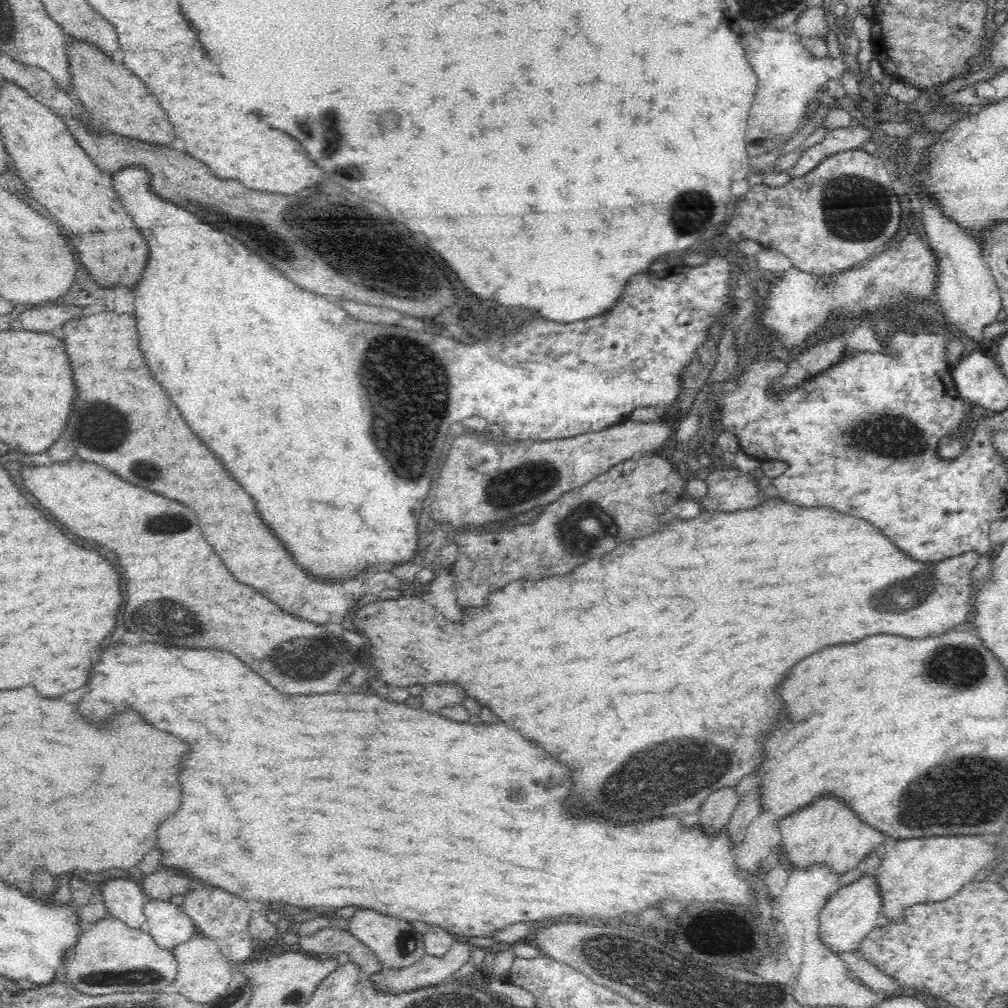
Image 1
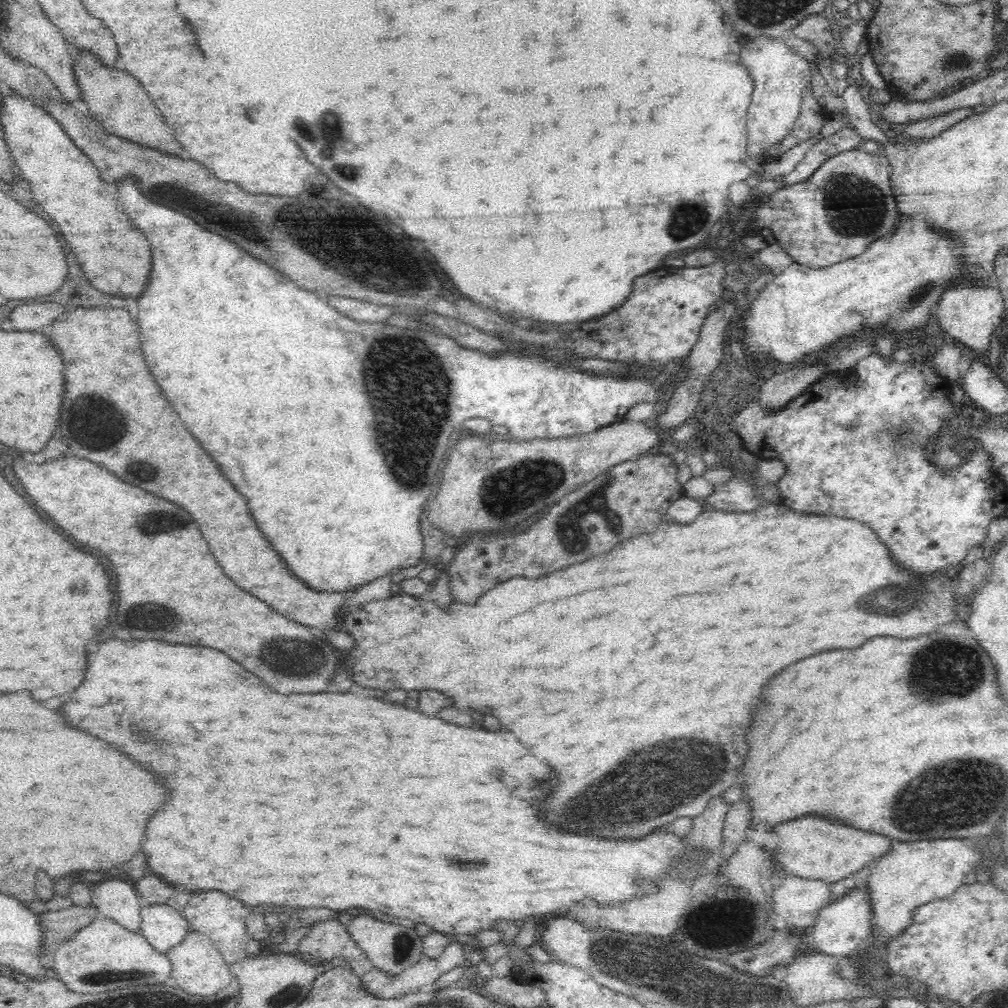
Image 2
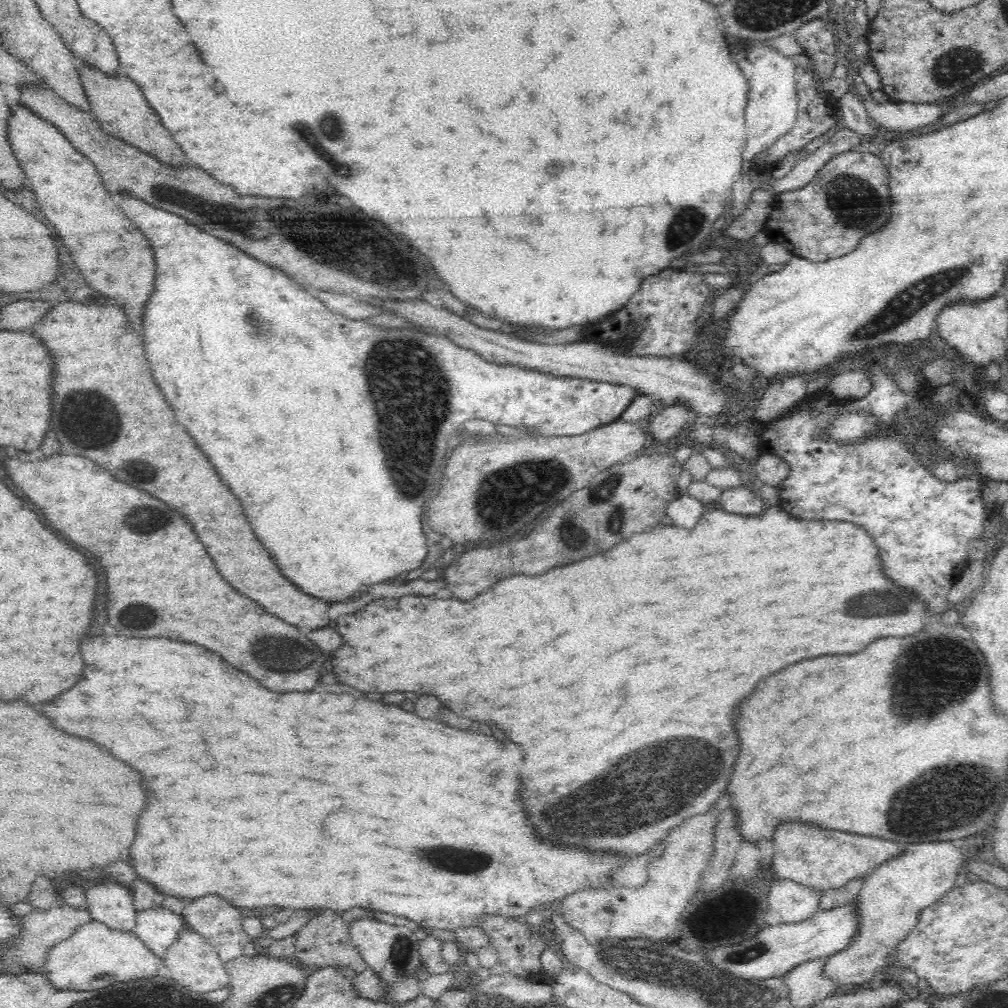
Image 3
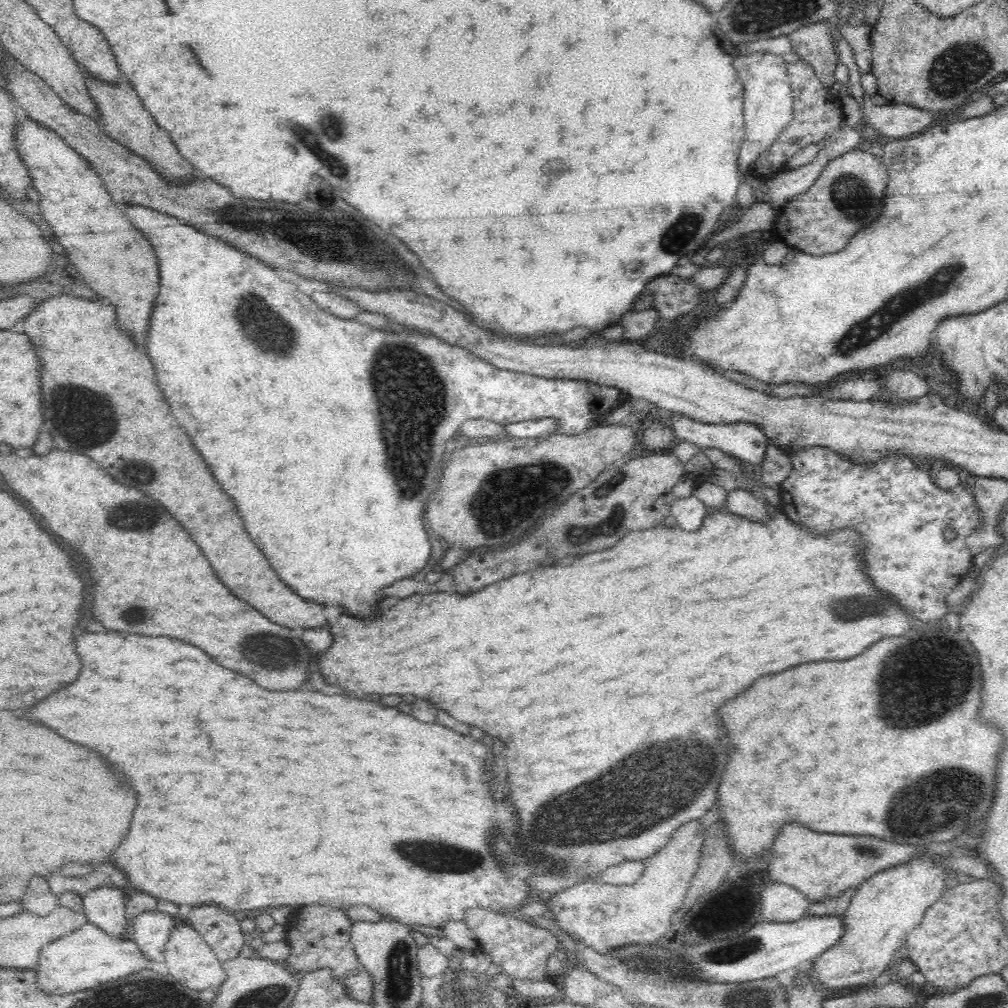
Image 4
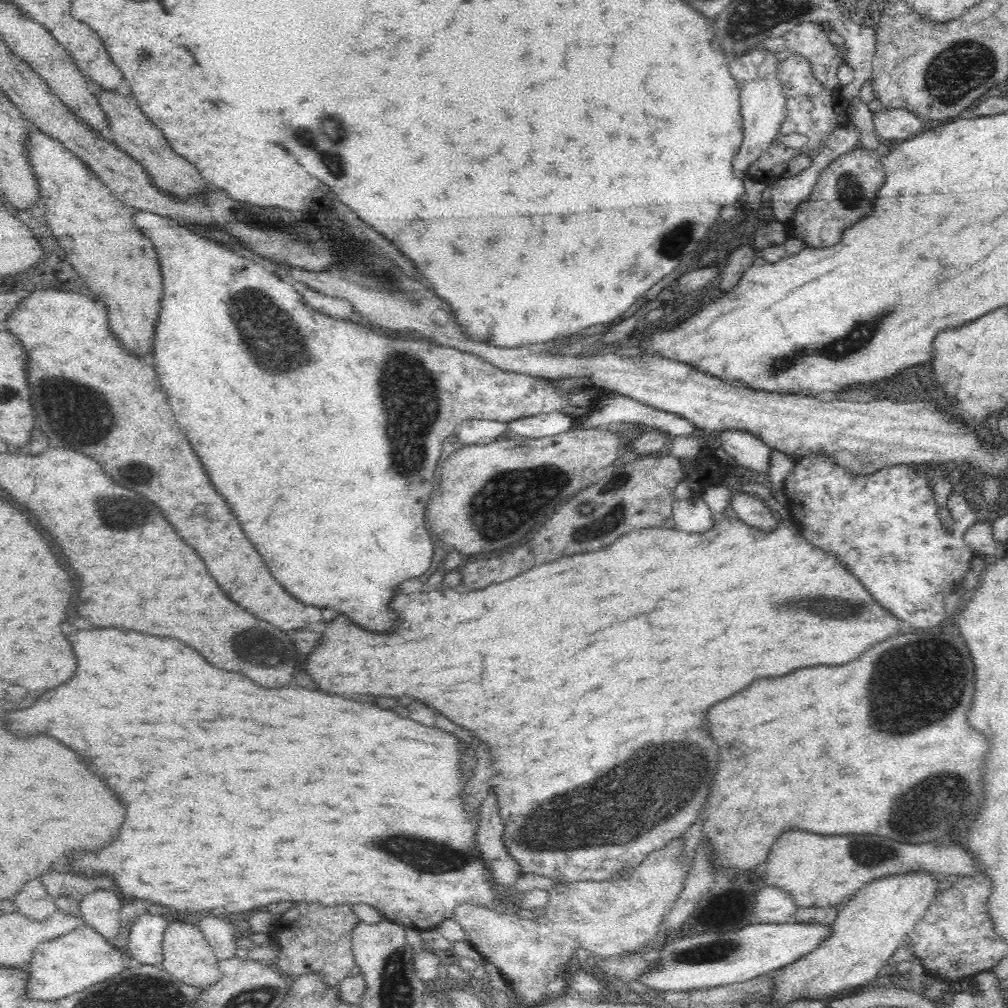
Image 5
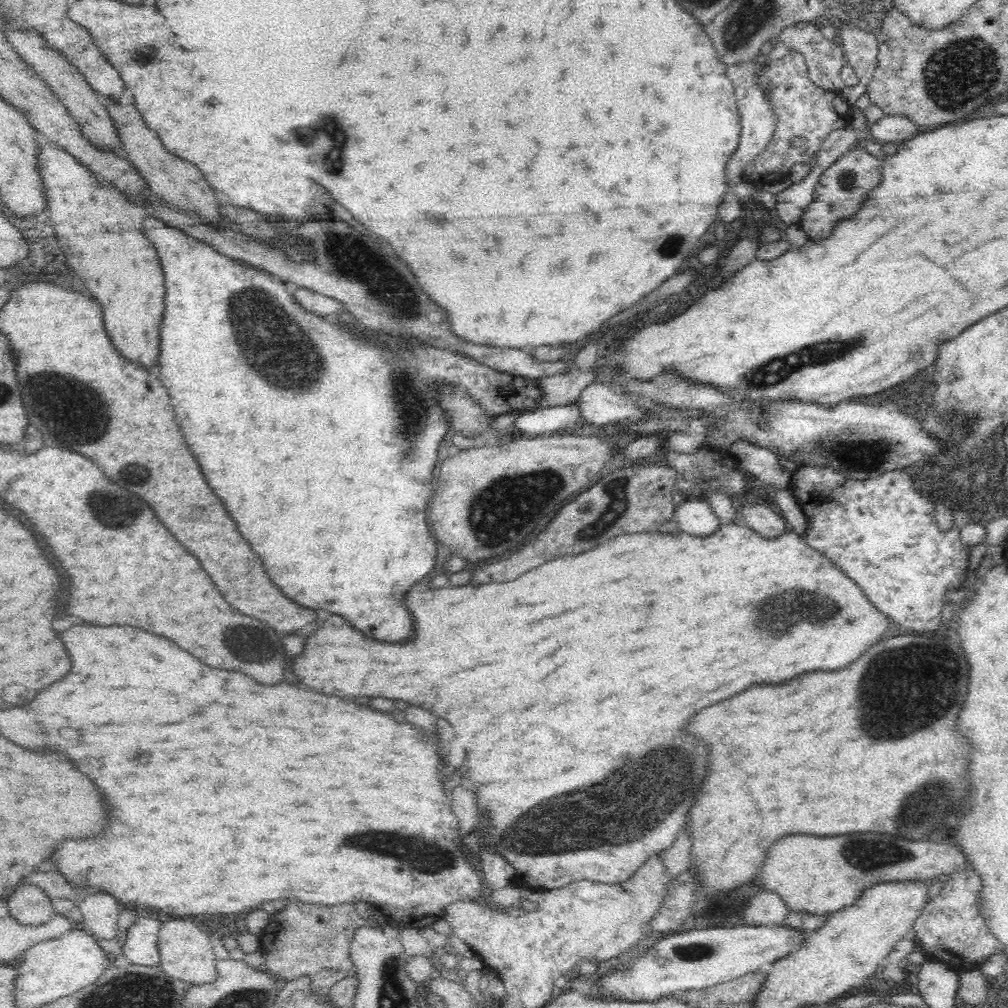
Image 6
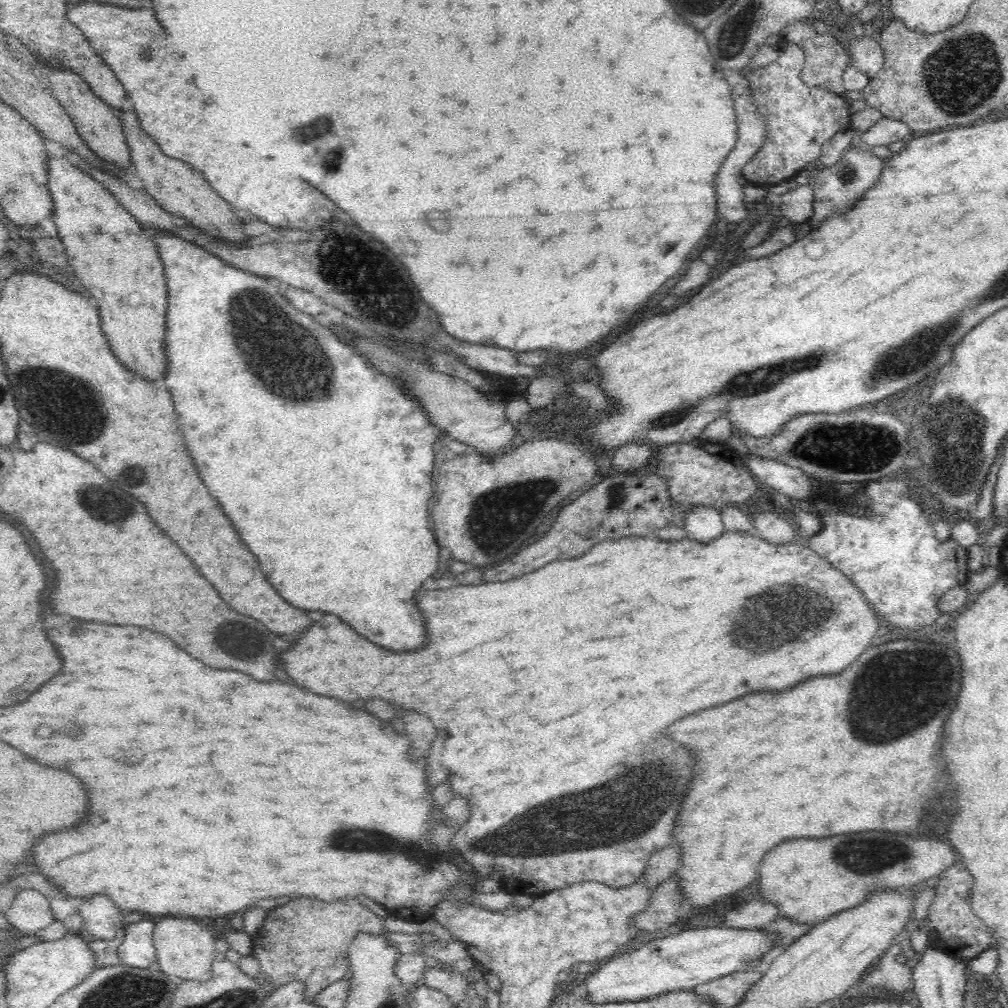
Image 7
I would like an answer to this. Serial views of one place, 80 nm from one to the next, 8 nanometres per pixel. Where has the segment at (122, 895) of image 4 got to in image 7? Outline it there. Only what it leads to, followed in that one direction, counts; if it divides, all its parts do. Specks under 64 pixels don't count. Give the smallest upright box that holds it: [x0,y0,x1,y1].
[77,894,124,942]

